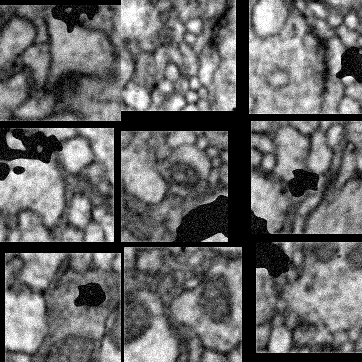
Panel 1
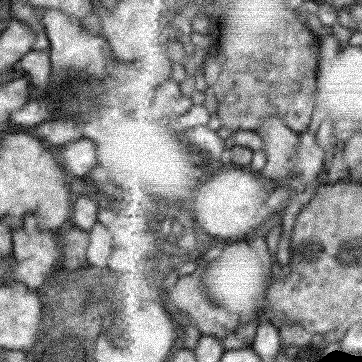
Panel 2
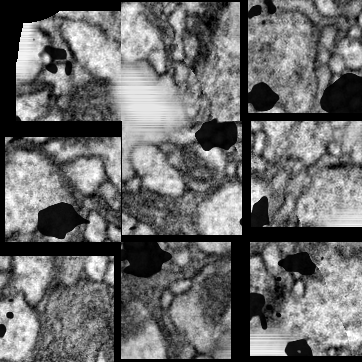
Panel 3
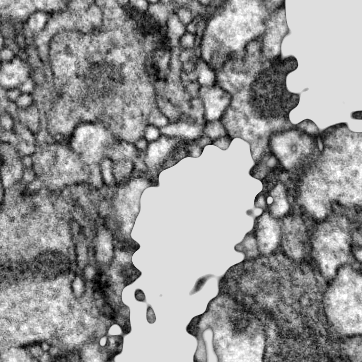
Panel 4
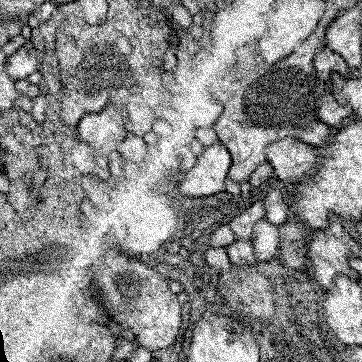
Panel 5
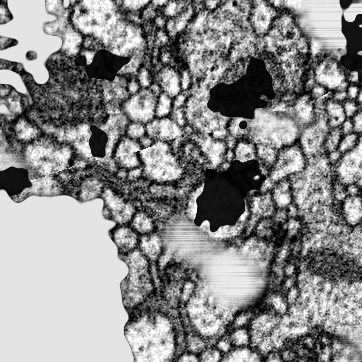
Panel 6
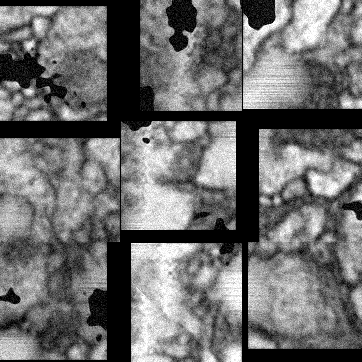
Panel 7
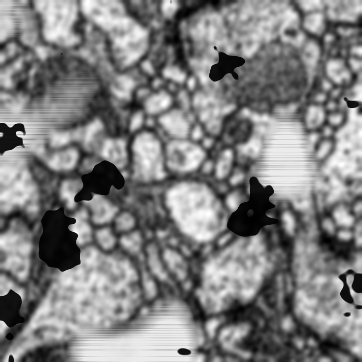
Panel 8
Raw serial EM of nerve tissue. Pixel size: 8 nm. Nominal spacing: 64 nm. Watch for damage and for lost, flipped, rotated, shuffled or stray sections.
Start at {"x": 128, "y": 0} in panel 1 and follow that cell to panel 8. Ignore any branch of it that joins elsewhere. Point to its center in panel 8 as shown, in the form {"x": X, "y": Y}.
{"x": 129, "y": 40}

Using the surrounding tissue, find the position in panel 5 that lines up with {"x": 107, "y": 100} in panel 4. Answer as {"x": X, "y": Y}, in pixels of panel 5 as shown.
{"x": 113, "y": 91}

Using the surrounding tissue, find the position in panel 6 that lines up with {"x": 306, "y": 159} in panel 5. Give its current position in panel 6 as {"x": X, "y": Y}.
{"x": 39, "y": 154}

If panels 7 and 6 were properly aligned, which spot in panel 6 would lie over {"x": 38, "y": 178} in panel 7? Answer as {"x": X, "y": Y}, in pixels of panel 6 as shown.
{"x": 342, "y": 158}

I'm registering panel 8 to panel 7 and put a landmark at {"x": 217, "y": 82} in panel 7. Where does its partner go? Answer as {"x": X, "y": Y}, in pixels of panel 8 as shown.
{"x": 171, "y": 77}

